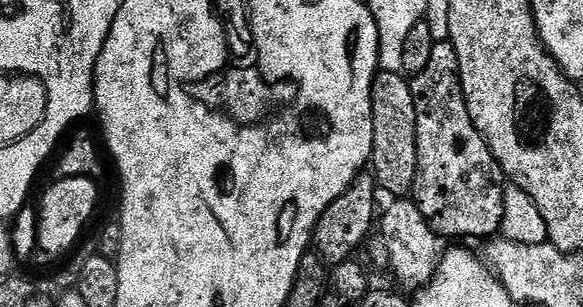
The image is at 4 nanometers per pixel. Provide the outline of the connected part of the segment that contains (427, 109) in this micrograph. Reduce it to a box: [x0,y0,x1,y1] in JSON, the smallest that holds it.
[411,92,507,240]

